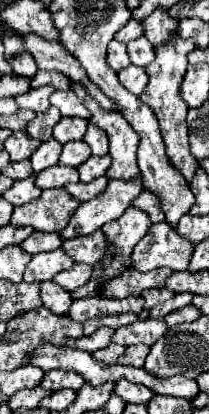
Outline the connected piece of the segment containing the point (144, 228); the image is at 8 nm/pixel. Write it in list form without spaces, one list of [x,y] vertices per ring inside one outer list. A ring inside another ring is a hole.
[[[128,207],[120,219],[106,223],[102,227],[102,231],[108,241],[108,255],[102,259],[102,263],[98,263],[94,267],[92,281],[88,285],[76,289],[72,293],[72,297],[80,299],[80,297],[96,295],[102,289],[102,285],[98,285],[100,281],[112,279],[112,277],[120,275],[124,269],[128,269],[132,249],[148,233],[150,225],[152,225],[152,221],[150,221],[148,213],[144,213],[142,209],[134,209],[134,207]]]

